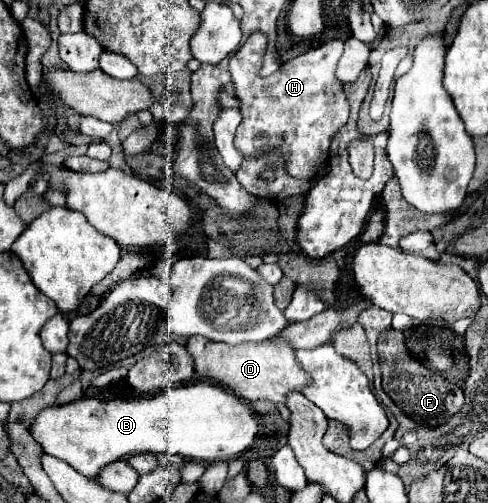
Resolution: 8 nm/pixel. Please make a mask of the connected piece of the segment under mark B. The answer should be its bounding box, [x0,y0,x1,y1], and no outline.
[31,381,259,477]

